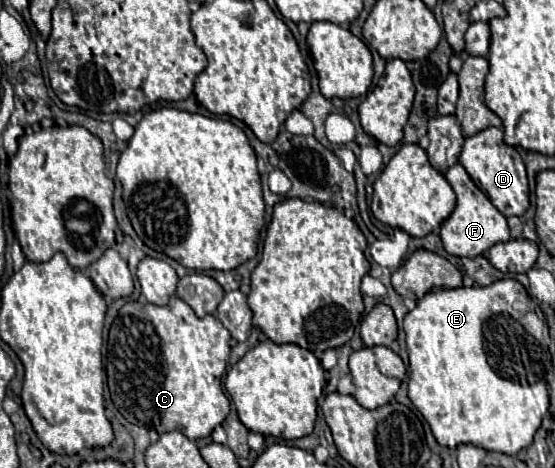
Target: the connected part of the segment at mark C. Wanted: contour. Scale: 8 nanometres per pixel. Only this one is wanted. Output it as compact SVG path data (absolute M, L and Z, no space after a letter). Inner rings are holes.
M173 296L167 306L155 306L145 300L123 304L109 328L105 364L107 386L115 408L127 422L155 428L159 434L179 430L189 440L207 438L229 414L229 398L221 388L221 378L229 360L229 342L231 336L227 328L213 314L199 318L179 296Z

